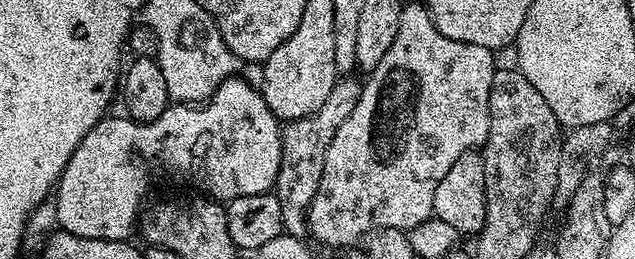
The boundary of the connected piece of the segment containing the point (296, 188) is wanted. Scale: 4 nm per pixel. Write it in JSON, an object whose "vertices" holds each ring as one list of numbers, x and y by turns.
{"vertices":[[356,76,341,77,334,84,330,96,314,112,305,118,293,122,284,122,280,127,282,140,282,160,278,168,274,192,282,204,282,220,287,233,303,235,308,221,308,209,318,192,318,184,322,180,322,168,326,164,326,152,330,149,330,140,334,140,334,132,342,128,342,120,354,112,354,104,362,96,362,82]]}

